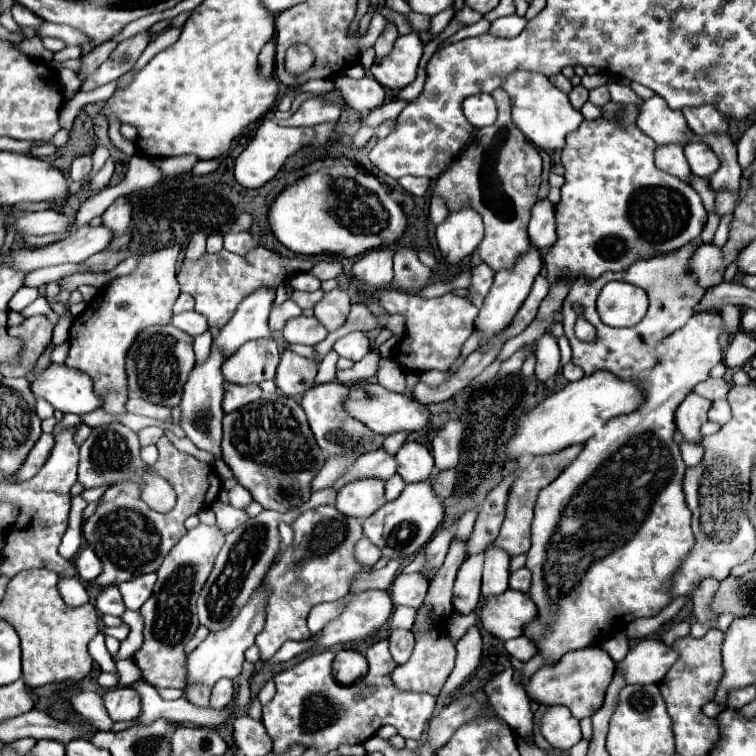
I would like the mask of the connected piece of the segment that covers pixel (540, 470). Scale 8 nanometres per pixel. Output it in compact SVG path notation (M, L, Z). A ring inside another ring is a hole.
M584 444L578 446L568 446L568 450L560 450L556 454L546 454L546 456L534 456L534 460L522 468L510 488L510 496L508 496L508 506L506 506L506 520L500 528L498 538L492 542L492 546L498 546L502 550L506 550L510 558L524 554L530 550L530 524L532 524L532 516L534 516L534 504L536 504L536 496L538 492L548 486L552 480L558 478L558 474L580 454L580 450L584 448Z

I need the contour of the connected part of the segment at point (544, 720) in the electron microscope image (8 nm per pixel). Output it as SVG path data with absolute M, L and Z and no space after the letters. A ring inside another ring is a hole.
M550 706L540 718L540 734L546 742L560 750L570 750L580 738L578 720L572 718L566 706Z

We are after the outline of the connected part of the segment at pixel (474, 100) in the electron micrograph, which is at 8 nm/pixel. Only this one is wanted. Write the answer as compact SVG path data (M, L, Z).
M476 94L464 100L464 114L474 128L484 128L496 122L496 102L490 94Z

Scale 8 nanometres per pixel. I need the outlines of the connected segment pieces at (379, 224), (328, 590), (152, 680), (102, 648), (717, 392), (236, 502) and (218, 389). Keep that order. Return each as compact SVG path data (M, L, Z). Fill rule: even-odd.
M358 166L320 168L286 186L268 210L270 230L280 244L304 256L336 254L352 258L396 242L406 230L406 216L378 178Z
M318 506L300 514L294 520L292 528L292 548L286 548L282 558L266 574L266 584L272 590L272 594L266 606L266 628L256 636L260 660L268 660L288 640L308 640L308 612L316 604L344 598L350 590L352 580L362 570L374 570L374 566L364 566L354 556L354 546L364 536L360 518L350 518L336 510L336 506Z
M198 524L188 530L180 542L168 552L162 566L158 568L158 580L154 584L152 596L140 608L144 616L144 644L134 654L134 662L142 670L142 678L154 688L184 688L186 686L186 642L194 636L198 624L196 600L200 590L212 572L214 560L224 546L226 534L218 524Z
M98 632L90 644L88 644L88 650L90 650L90 656L94 658L94 662L100 666L102 672L116 672L116 666L114 666L114 660L110 656L110 652L106 650L106 644L104 644L104 634Z
M708 378L706 382L700 382L694 386L692 392L696 392L698 396L704 396L706 400L718 400L718 398L726 398L730 386L726 384L724 378Z
M238 484L238 486L234 486L232 492L228 492L228 500L230 500L230 504L236 506L236 508L246 508L246 506L252 502L252 496L250 496L250 492L248 492L246 488L242 488L242 486Z
M216 350L210 352L208 360L202 364L202 366L194 366L192 368L192 376L188 378L186 386L184 386L184 396L182 396L182 420L180 420L180 426L182 430L186 432L186 436L202 450L210 452L214 458L222 458L220 454L220 440L222 440L222 372L220 372L220 366L222 366L224 358L220 358L220 354L216 354Z

